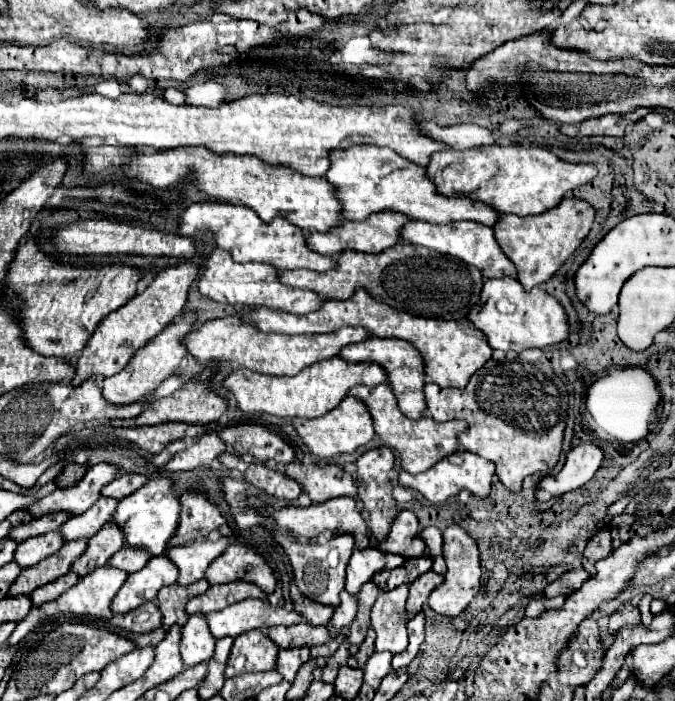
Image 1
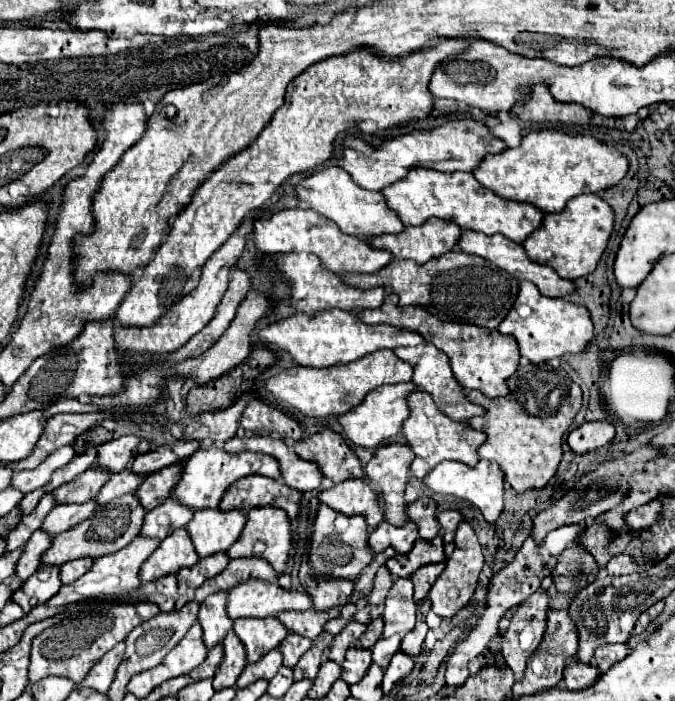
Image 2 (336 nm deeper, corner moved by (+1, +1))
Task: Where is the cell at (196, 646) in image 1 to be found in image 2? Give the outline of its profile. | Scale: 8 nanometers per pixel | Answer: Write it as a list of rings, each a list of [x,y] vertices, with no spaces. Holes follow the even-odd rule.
[[[214,593],[212,597],[206,597],[200,605],[198,621],[204,629],[204,643],[208,649],[222,643],[226,633],[232,629],[232,619],[226,611],[226,593]]]

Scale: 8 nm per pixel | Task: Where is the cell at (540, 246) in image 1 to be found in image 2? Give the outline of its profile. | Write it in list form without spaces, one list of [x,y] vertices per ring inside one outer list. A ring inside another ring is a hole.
[[[580,195],[572,197],[572,201],[568,201],[562,213],[548,213],[544,217],[542,229],[532,233],[532,237],[524,241],[524,249],[534,263],[550,265],[562,279],[572,281],[590,275],[596,269],[608,245],[612,229],[614,209],[600,195]]]

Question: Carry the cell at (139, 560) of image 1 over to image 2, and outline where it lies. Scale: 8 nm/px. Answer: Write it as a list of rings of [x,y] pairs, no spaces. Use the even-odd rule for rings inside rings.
[[[166,499],[160,507],[146,513],[144,527],[142,527],[140,533],[144,537],[166,539],[172,531],[188,525],[192,515],[194,515],[194,509],[188,509],[186,505],[180,505],[176,501]]]

